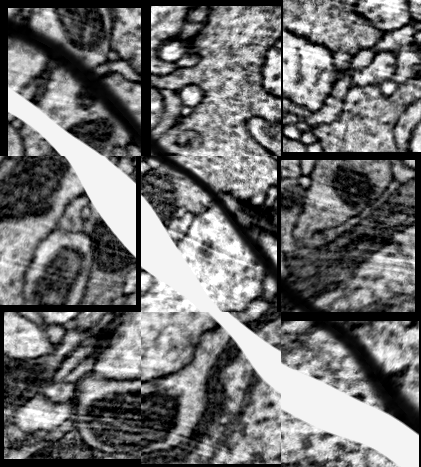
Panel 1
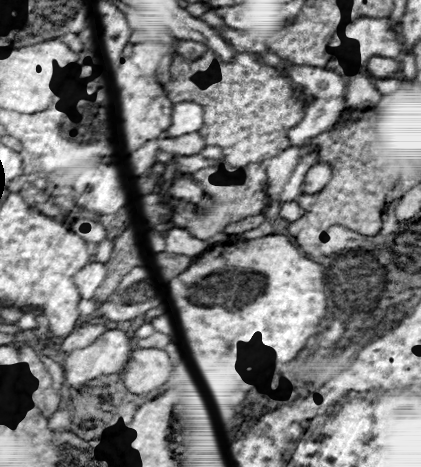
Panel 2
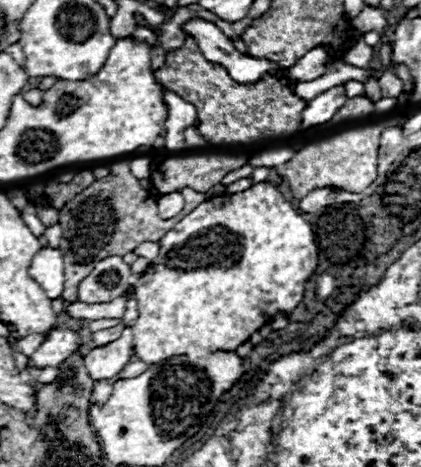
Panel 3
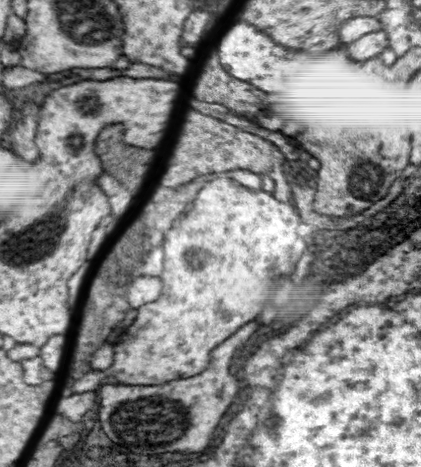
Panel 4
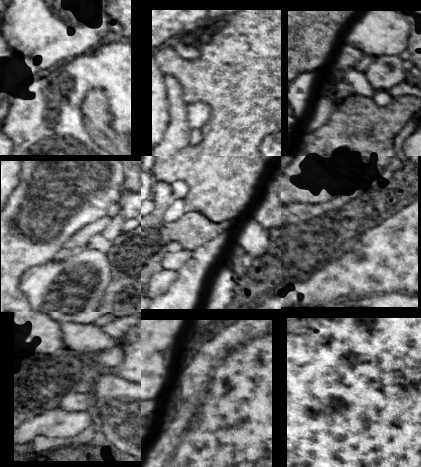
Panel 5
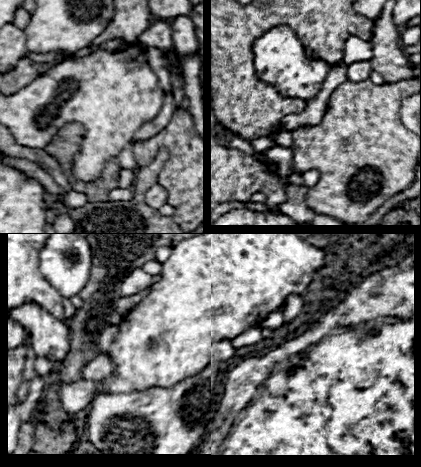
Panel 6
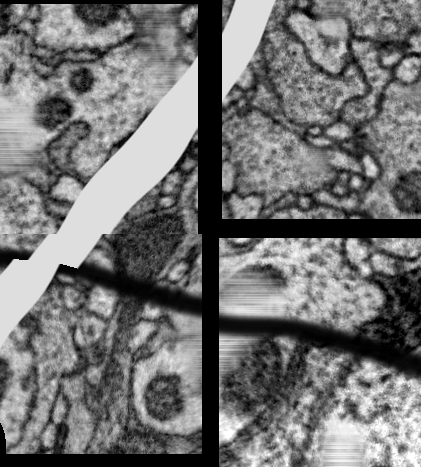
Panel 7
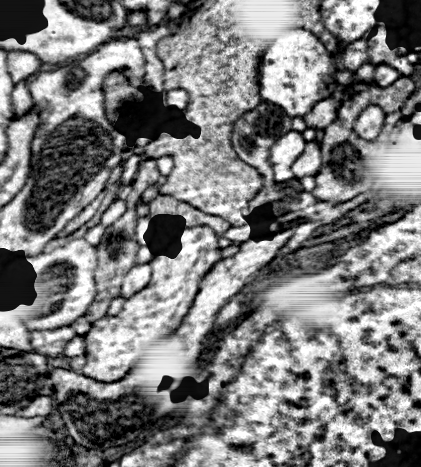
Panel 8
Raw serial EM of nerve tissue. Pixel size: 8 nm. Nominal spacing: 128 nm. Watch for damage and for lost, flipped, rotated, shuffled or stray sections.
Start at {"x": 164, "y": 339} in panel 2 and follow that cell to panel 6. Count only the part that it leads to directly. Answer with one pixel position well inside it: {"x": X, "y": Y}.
{"x": 99, "y": 368}

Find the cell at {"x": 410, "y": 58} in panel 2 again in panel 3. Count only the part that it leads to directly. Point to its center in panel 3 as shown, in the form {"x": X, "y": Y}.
{"x": 368, "y": 19}

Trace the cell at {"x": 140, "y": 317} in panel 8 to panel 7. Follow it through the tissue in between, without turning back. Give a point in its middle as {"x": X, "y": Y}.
{"x": 294, "y": 291}

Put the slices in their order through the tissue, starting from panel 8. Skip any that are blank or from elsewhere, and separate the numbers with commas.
8, 5, 1, 4, 6, 7, 3, 2

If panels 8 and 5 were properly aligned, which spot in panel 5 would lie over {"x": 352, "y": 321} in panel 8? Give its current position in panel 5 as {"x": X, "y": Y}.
{"x": 348, "y": 330}

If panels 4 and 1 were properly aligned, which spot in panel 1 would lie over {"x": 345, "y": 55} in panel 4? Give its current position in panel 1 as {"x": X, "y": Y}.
{"x": 356, "y": 80}

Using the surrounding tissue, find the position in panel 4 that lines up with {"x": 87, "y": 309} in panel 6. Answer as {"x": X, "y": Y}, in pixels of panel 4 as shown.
{"x": 89, "y": 328}

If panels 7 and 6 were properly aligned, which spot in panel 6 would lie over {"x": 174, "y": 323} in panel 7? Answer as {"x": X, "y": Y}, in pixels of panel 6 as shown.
{"x": 139, "y": 376}

